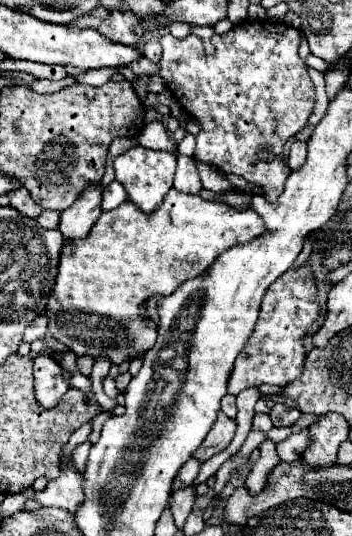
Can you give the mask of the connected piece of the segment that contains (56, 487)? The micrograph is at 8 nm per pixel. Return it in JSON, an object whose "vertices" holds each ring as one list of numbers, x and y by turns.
{"vertices":[[63,454,59,456,59,468,61,474,55,480,51,480,45,490,25,488,21,494,27,500,37,500,41,506,57,506,75,514,85,500,83,492,85,474,75,468,73,458,63,458]]}

